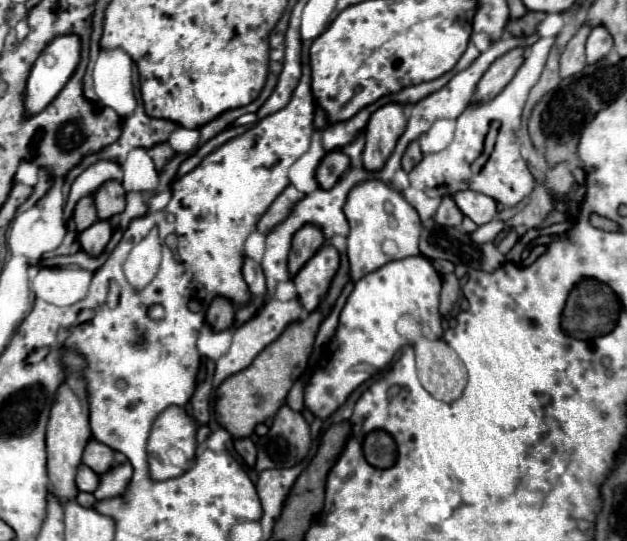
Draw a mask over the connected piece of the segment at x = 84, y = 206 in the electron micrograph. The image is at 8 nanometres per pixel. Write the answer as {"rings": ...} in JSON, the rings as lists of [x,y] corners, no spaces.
{"rings":[[[83,197],[77,201],[75,205],[75,211],[73,211],[73,221],[75,221],[75,227],[77,231],[83,231],[87,229],[89,225],[93,225],[97,221],[97,211],[95,211],[95,203],[93,203],[93,197]]]}

